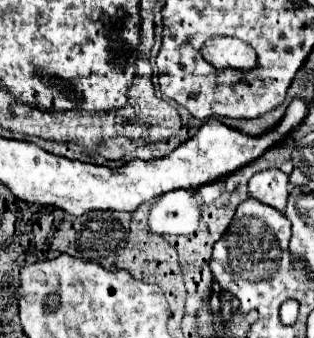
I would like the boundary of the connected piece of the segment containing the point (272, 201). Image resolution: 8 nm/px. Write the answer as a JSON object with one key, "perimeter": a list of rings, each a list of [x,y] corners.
{"perimeter":[[[280,169],[260,171],[250,177],[248,193],[250,193],[250,197],[258,199],[260,203],[266,203],[270,207],[276,207],[278,211],[284,211],[286,199],[290,195],[288,175],[282,173]]]}

